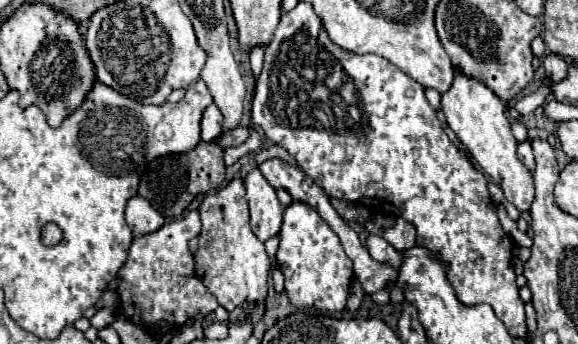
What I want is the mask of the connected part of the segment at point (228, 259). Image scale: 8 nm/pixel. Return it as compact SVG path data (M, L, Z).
M232 180L226 188L210 194L200 204L202 232L198 236L198 250L194 254L196 276L204 286L216 294L220 306L228 312L242 304L266 306L268 300L268 276L272 260L248 224L248 202L242 180Z

